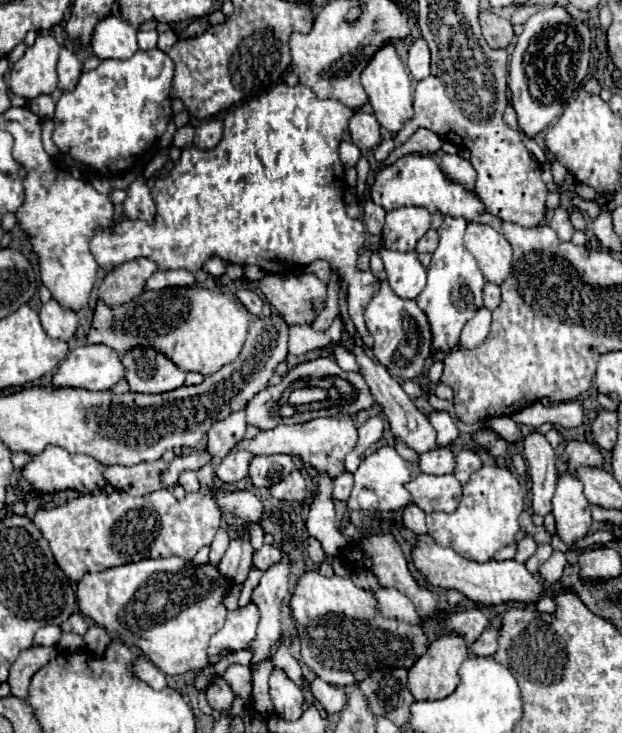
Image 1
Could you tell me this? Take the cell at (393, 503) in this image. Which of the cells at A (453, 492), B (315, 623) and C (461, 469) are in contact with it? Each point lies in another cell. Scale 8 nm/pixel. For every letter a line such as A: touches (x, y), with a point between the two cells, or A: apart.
A: touches (408, 491)
B: apart
C: apart

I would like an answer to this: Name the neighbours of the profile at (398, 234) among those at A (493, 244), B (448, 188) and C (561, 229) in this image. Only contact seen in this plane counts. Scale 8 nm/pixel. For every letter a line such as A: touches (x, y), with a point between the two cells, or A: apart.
A: apart
B: touches (411, 206)
C: apart

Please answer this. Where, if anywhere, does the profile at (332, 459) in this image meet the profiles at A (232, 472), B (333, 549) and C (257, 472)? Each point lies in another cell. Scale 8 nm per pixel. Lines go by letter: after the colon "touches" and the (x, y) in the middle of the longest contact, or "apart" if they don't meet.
A: touches (245, 449)
B: touches (326, 474)
C: touches (277, 453)

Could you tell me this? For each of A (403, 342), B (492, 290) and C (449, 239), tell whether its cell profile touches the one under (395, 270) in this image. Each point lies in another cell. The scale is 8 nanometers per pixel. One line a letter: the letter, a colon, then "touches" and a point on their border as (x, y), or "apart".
A: touches (388, 281)
B: apart
C: touches (425, 284)

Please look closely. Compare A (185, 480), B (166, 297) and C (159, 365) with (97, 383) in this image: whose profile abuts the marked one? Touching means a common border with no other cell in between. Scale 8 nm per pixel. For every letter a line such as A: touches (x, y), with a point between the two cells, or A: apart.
A: apart
B: touches (104, 344)
C: touches (123, 365)

